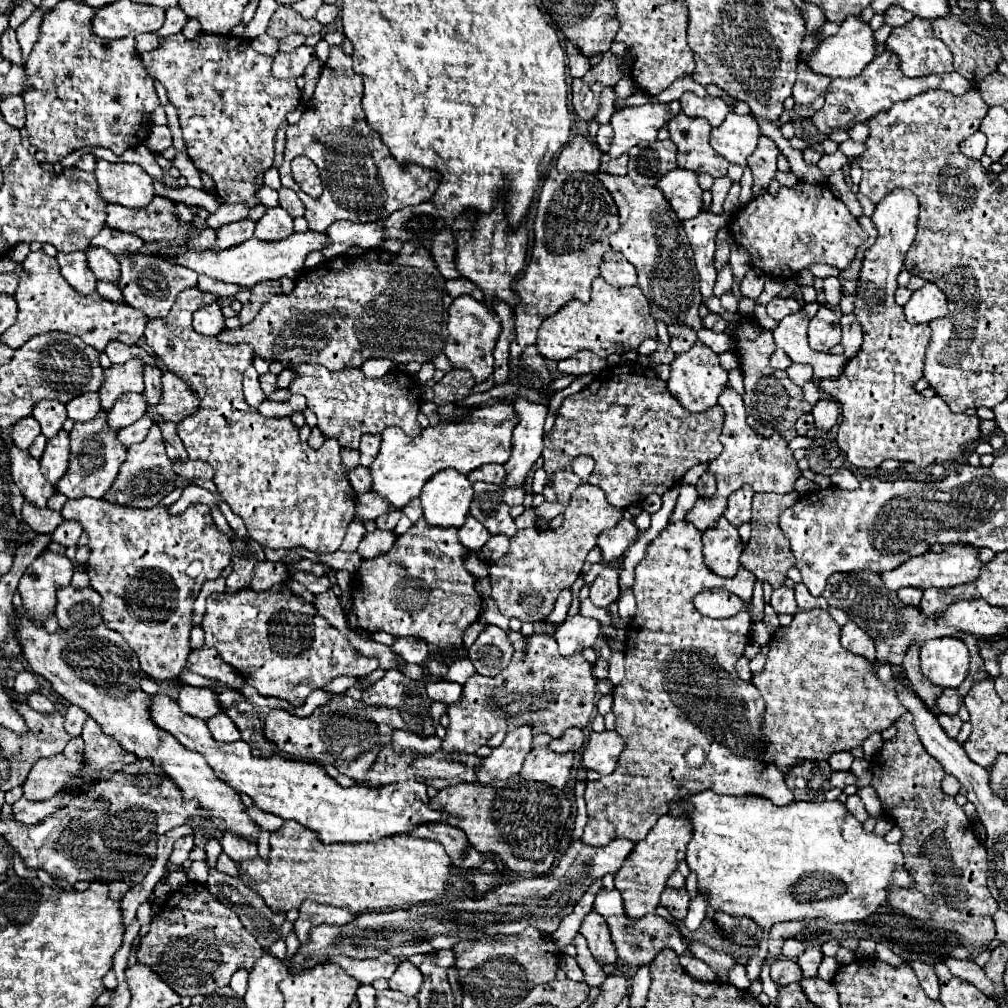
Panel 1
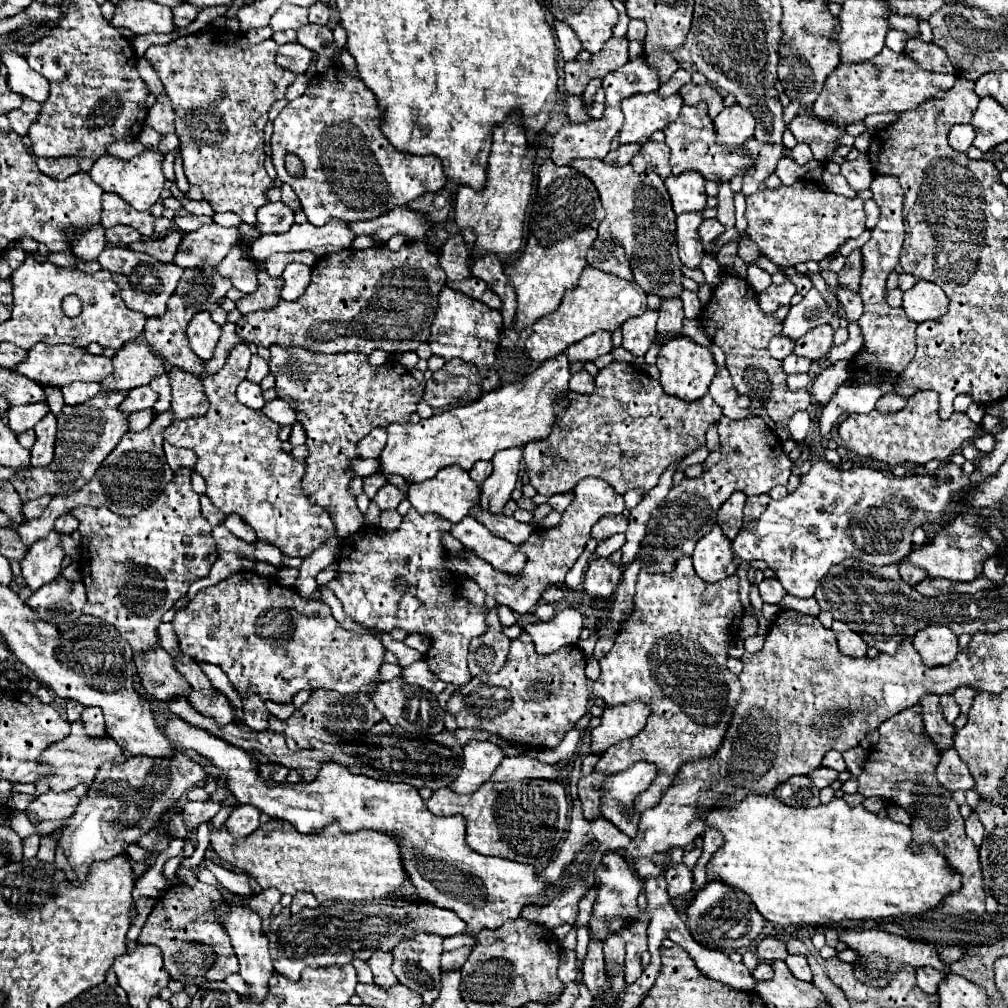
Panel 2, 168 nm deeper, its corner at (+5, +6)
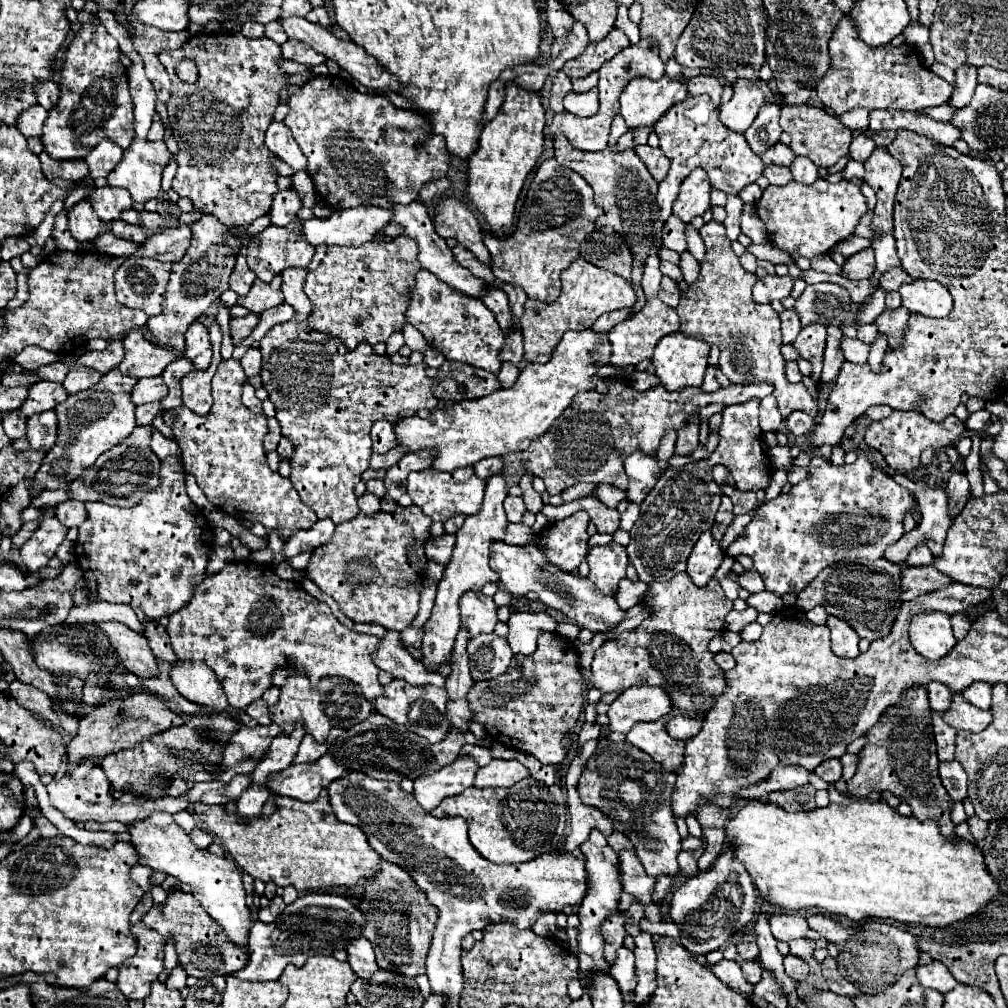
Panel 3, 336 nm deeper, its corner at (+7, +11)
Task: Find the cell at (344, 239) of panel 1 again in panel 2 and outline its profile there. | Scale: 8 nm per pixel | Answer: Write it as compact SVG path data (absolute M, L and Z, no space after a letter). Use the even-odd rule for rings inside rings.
M396 207L370 221L348 223L348 227L356 235L370 235L376 243L386 243L396 233L402 233L416 241L426 241L426 231L428 231L422 213L410 211L408 207Z

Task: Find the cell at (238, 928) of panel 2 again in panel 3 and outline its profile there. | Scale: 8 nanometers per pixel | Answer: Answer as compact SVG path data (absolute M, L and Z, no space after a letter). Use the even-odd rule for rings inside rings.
M152 812L146 820L140 820L140 824L130 824L128 832L132 836L130 842L140 854L140 864L148 866L152 872L162 872L188 884L194 898L226 930L228 938L244 948L244 942L248 942L248 934L254 922L250 908L246 906L242 874L236 864L228 858L214 856L208 850L198 850L190 836L174 822L172 814L166 812Z

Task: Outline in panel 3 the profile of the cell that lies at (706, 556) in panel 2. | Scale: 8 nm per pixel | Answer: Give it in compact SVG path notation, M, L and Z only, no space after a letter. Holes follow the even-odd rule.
M706 530L706 532L702 532L700 540L696 542L696 546L688 558L686 572L696 586L704 586L714 576L714 572L718 570L722 560L724 560L724 552L720 550L718 542L712 538L712 532Z

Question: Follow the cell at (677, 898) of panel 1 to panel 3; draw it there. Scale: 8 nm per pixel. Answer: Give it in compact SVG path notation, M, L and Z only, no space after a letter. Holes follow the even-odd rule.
M682 850L678 854L680 872L686 876L694 876L698 872L698 856L702 856L702 850Z

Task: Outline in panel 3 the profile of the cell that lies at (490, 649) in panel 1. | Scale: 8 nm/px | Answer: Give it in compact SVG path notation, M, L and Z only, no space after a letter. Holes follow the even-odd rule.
M478 634L468 642L470 672L476 682L490 680L508 670L512 660L512 650L504 638L494 634Z

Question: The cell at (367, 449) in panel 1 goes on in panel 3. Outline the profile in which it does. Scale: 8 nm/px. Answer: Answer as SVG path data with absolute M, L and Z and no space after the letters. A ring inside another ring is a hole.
M378 420L372 430L372 450L378 454L386 454L388 450L392 450L394 446L398 446L398 440L394 440L394 424L390 424L388 420Z

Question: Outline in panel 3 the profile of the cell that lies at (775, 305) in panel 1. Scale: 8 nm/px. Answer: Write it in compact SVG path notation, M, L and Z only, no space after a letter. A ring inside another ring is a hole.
M764 276L754 284L754 300L758 304L770 304L772 300L782 300L790 296L794 278L790 276Z

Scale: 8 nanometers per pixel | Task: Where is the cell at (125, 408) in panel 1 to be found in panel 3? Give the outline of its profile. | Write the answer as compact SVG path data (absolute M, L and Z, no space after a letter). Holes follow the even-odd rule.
M140 378L132 390L132 402L136 406L146 402L158 402L164 398L164 380L158 378Z

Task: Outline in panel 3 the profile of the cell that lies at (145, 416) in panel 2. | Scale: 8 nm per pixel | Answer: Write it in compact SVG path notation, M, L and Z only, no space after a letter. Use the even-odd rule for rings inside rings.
M150 402L150 404L142 404L136 408L136 422L140 426L150 426L156 418L156 414L162 412L162 404L160 402Z

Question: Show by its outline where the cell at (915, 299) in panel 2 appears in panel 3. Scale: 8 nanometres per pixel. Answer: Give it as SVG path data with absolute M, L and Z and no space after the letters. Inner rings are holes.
M914 280L900 286L902 306L910 312L918 312L930 318L944 318L952 310L952 296L940 284L932 280Z

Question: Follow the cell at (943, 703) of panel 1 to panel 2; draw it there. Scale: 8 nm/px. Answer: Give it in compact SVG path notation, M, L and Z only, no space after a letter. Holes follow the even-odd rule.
M962 685L960 689L956 689L956 691L952 693L952 697L954 697L954 701L960 705L960 711L962 711L962 713L968 713L968 709L972 707L974 689L972 689L972 687L966 687L966 685Z

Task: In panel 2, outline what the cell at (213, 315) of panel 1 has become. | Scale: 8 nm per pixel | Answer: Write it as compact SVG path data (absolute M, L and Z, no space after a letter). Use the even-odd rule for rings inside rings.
M196 313L196 317L192 317L188 325L190 347L204 361L212 357L220 335L222 335L222 325L214 323L210 313Z

